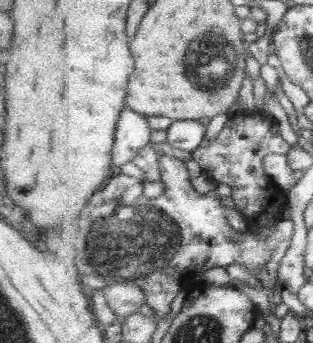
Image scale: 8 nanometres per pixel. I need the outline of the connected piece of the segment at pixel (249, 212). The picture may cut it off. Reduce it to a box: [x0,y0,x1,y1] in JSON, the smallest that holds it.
[191,112,292,243]

